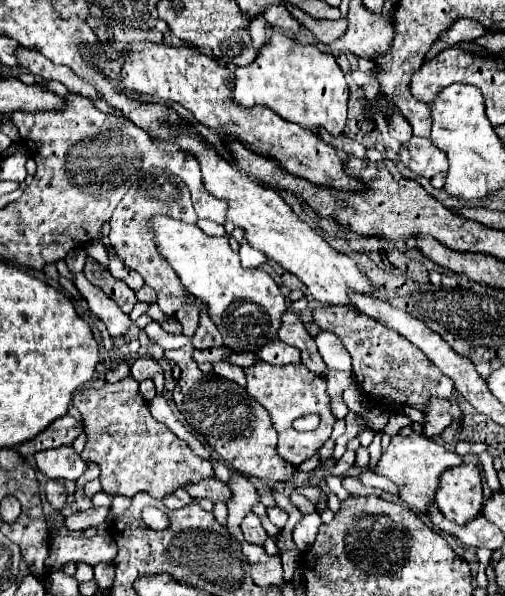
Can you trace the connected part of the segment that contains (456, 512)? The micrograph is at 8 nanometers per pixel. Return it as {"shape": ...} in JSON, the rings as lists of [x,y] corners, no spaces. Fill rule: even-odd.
{"shape":[[[477,464],[447,468],[439,476],[435,504],[439,512],[457,524],[467,524],[483,508],[481,470]]]}

